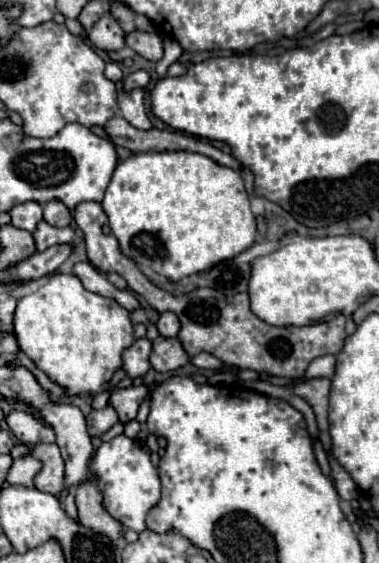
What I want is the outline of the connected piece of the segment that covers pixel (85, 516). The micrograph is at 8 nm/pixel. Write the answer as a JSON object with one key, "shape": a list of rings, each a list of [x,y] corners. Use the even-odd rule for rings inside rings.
{"shape":[[[84,480],[76,488],[76,508],[82,526],[98,530],[108,538],[118,538],[122,534],[122,524],[116,522],[102,506],[102,494],[92,480]]]}

